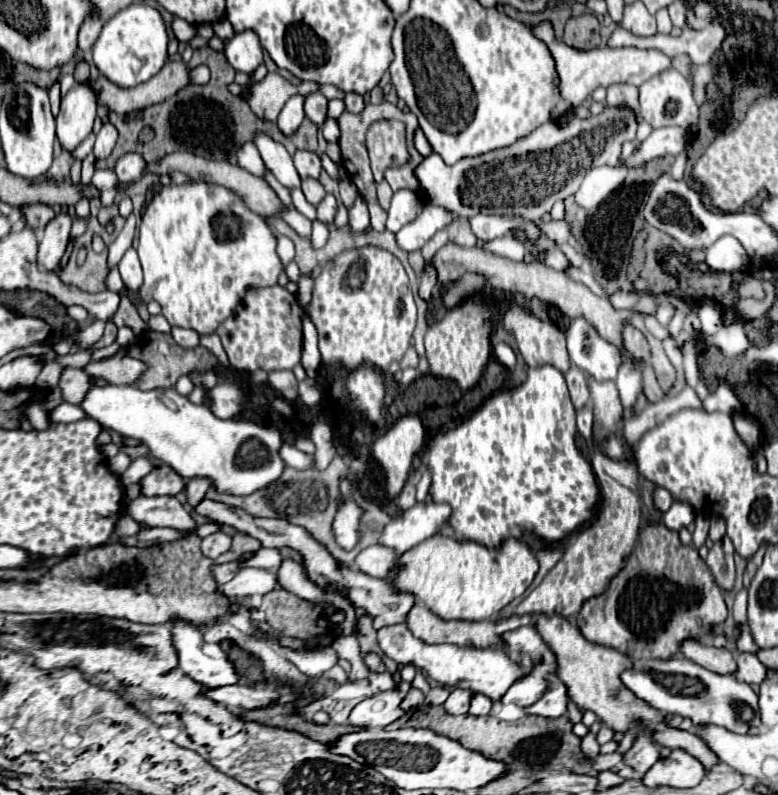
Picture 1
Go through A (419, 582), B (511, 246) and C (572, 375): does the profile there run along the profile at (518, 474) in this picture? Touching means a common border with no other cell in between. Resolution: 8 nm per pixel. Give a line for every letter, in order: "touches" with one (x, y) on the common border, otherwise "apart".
A: touches (486, 545)
B: apart
C: touches (568, 392)

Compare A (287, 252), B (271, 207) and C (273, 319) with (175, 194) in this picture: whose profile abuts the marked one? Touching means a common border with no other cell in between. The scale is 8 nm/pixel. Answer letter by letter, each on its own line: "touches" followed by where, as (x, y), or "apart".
A: touches (277, 251)
B: touches (232, 192)
C: touches (241, 301)

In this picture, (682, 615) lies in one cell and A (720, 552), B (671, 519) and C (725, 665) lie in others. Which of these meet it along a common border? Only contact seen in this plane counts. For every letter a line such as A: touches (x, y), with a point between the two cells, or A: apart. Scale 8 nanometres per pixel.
A: touches (712, 574)
B: touches (668, 527)
C: touches (686, 639)

